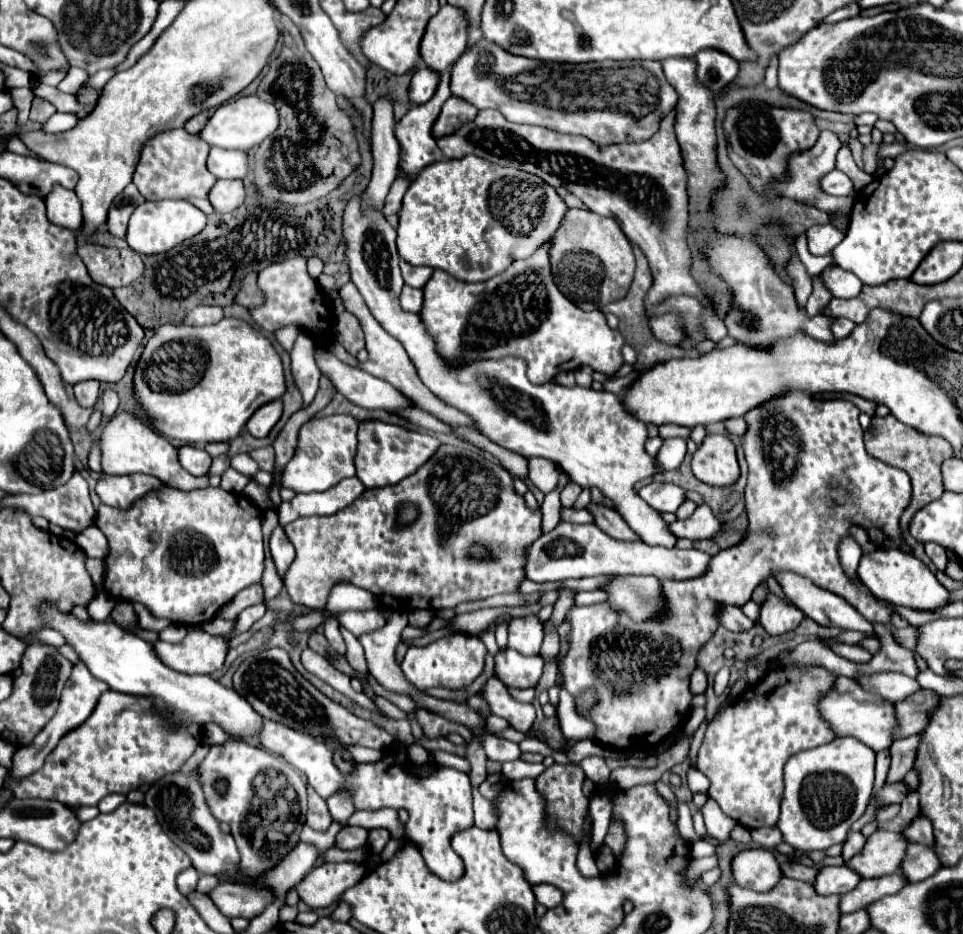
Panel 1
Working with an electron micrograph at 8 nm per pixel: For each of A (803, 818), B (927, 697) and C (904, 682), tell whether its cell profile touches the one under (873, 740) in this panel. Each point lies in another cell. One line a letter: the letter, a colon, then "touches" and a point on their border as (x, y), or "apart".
A: touches (858, 740)
B: touches (895, 721)
C: touches (873, 692)

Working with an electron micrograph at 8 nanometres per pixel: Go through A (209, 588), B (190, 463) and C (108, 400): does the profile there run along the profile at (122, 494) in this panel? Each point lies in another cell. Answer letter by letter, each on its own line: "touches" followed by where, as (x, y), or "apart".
A: touches (133, 502)
B: apart
C: apart

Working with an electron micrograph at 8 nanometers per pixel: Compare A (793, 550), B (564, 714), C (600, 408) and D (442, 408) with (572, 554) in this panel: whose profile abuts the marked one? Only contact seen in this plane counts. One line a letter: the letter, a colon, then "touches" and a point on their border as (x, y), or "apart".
A: touches (692, 577)
B: apart
C: touches (657, 545)
D: apart

